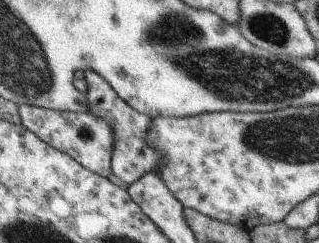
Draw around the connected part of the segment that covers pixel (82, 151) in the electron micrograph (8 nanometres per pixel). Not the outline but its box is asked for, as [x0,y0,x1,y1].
[20,105,117,176]

